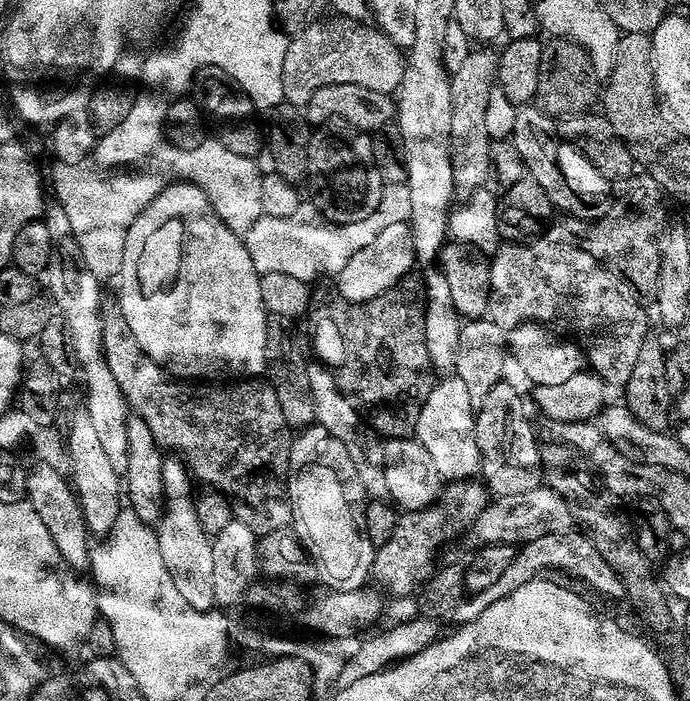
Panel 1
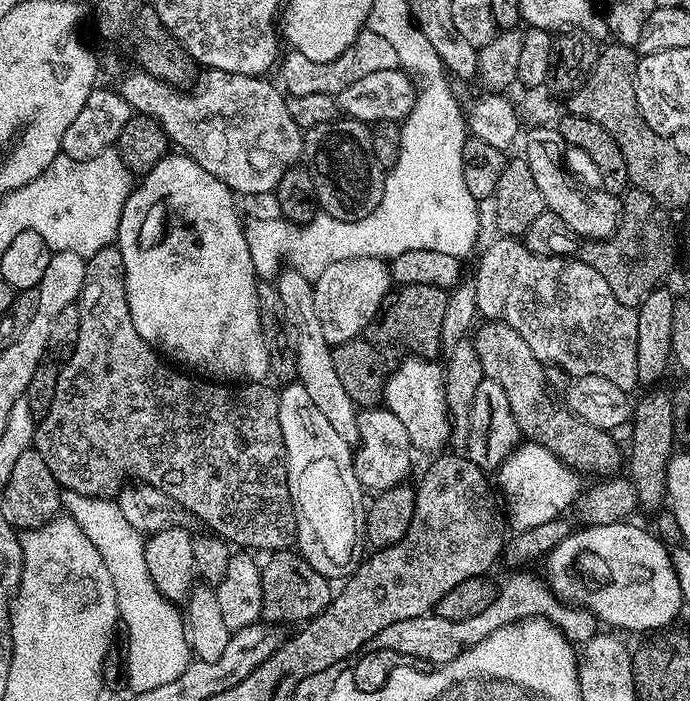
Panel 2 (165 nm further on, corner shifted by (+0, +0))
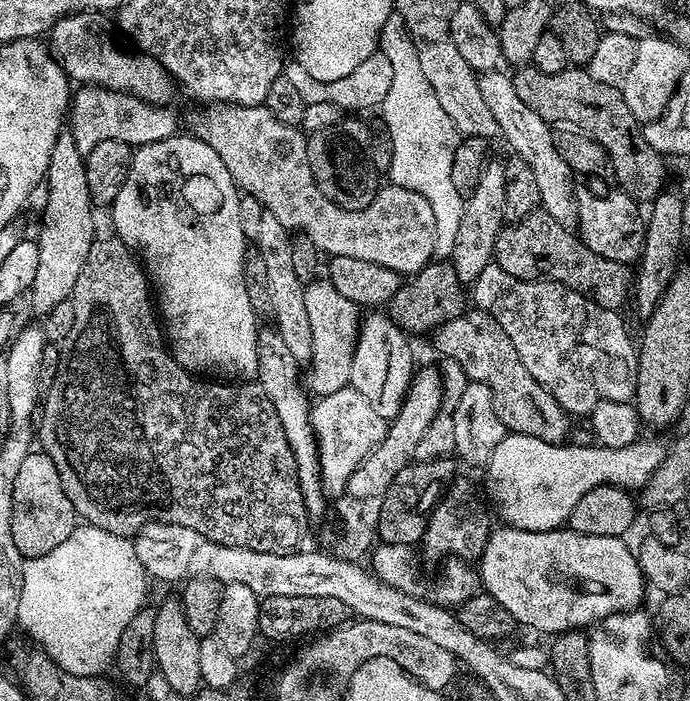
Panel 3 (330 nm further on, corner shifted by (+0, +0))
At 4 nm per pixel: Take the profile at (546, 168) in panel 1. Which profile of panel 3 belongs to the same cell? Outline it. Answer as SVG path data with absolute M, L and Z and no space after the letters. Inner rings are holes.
M582 186L576 188L576 205L578 206L578 235L583 240L585 246L594 250L602 258L610 258L614 262L622 262L629 266L635 265L640 259L644 249L644 226L646 223L645 213L640 213L641 205L632 197L627 196L622 191L613 190L609 196L599 196L596 192L591 192L588 188Z

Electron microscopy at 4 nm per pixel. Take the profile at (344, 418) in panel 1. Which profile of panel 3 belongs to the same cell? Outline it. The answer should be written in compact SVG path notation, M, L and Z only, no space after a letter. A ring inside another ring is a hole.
M264 212L260 223L258 238L254 241L255 248L262 254L266 265L266 274L270 281L270 312L276 315L274 327L282 334L282 342L290 349L290 354L298 362L307 362L312 358L312 339L310 338L310 318L306 314L305 285L300 284L294 274L292 255L290 254L293 237L288 228L274 218L274 214Z

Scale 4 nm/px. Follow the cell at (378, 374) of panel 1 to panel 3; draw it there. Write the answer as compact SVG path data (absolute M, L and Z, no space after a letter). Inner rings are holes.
M433 259L420 272L401 283L398 294L386 305L387 315L409 334L415 332L435 333L437 328L458 318L466 310L466 285L454 272L454 266L447 259Z

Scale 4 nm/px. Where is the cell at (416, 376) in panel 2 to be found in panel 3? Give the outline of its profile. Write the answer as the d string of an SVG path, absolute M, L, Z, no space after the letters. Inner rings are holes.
M372 310L363 317L356 349L352 352L350 387L358 390L382 419L391 422L398 414L404 395L412 385L412 348L408 345L409 333L392 321L392 317L380 310Z

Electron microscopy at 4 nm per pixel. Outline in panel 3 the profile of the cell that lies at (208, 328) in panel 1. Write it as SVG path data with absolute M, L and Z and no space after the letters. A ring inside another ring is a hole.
M177 134L159 140L153 144L139 145L132 153L130 170L126 174L126 182L122 182L122 190L118 190L118 198L110 206L112 212L112 224L115 235L119 236L123 244L128 245L136 253L149 281L160 291L158 296L158 316L162 321L163 331L166 333L167 343L170 345L172 356L188 372L199 374L204 378L219 378L224 382L252 382L256 380L258 370L258 348L256 334L258 331L258 313L250 306L250 297L246 295L246 282L242 282L242 262L246 251L246 241L242 234L242 225L238 218L238 202L241 193L236 183L232 181L230 170L226 170L222 158L206 146L198 137L191 134Z

